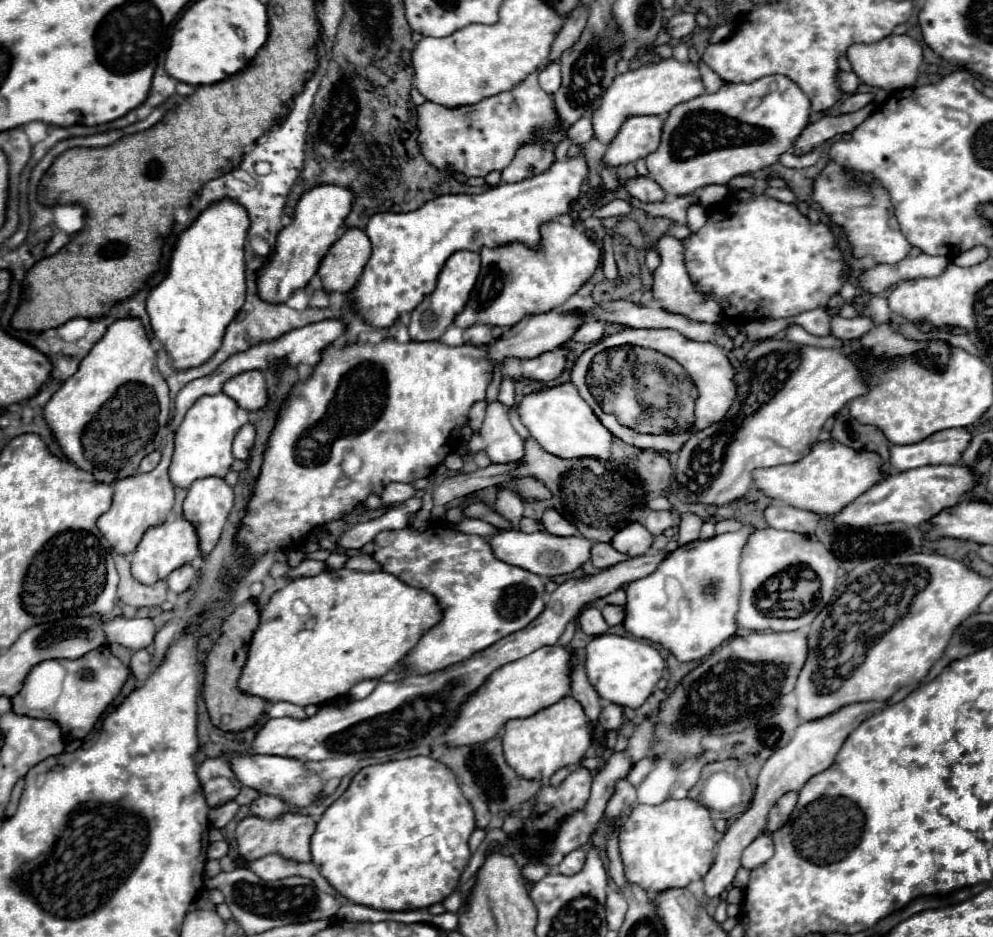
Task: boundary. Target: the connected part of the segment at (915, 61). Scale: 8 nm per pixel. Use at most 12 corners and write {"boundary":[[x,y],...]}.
{"boundary":[[908,35],[854,43],[846,57],[862,83],[914,87],[924,59]]}

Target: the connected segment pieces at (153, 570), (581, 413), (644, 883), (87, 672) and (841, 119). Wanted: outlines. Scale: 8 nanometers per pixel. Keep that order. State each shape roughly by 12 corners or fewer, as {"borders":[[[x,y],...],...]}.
{"borders":[[[184,517],[150,527],[132,555],[144,585],[192,565],[202,551]],[[572,383],[518,415],[556,457],[608,459],[612,433]],[[694,799],[636,805],[620,829],[626,879],[652,893],[714,863]],[[108,645],[60,661],[66,679],[50,709],[18,715],[52,719],[64,741],[84,739],[120,693],[128,667]],[[876,105],[810,123],[794,143],[794,155],[810,153],[838,133],[850,133]]]}

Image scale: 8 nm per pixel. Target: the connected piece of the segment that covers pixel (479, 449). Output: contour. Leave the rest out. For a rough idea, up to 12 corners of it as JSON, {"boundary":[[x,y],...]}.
{"boundary":[[492,401],[468,453],[492,463],[522,459],[524,441],[510,407]]}

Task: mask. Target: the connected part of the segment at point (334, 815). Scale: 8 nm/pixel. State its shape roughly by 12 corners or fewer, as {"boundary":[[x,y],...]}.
{"boundary":[[432,757],[364,767],[312,863],[358,905],[456,891],[474,811]]}

